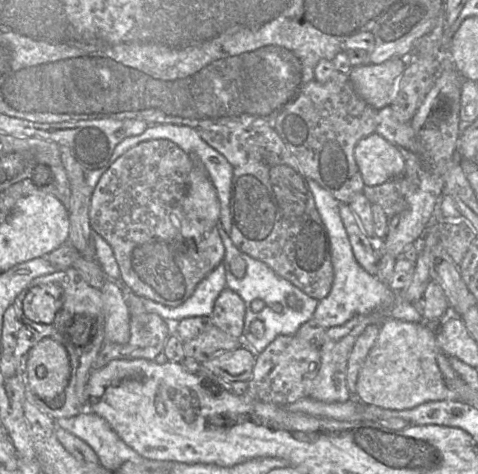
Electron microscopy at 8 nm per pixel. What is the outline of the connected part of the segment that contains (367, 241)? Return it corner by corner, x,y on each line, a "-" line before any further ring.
341,203
340,216
357,262
369,274
377,275
376,243
365,234
360,220
347,203

